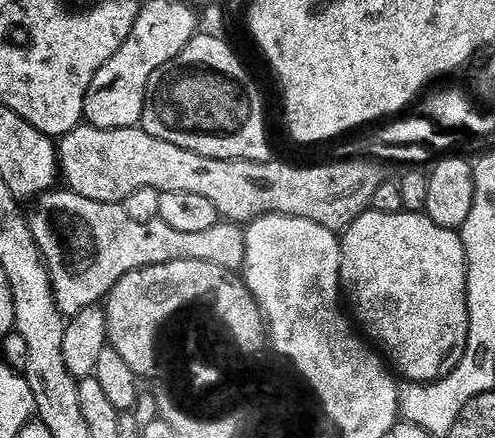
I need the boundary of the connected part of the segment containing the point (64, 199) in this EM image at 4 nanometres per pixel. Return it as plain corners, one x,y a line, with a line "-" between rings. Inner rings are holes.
52,189
39,196
34,200
32,211
29,211
29,222
31,224
31,232
37,241
39,251
43,255
43,260
47,262
47,271
51,275
51,284
55,290
55,300
59,306
59,310
63,312
64,316
70,317
81,313
81,309
86,307
93,307
102,304
107,299
111,290
114,289
115,283
121,281
126,274
133,273
134,270
143,270
147,266
162,265
169,261
185,261
186,259
196,259
197,261
213,262
226,270
238,272
243,266
243,258
245,257
245,231
242,226
236,225
230,221
220,221
217,225
213,225
213,229
205,229
201,233
181,233
177,229
173,229
170,225
165,225
163,220
157,218
149,221
148,224
141,224
138,221
133,221
129,217
129,213
123,205
117,203
102,203
101,201
89,201
89,197
81,197
77,193
73,193
69,189

